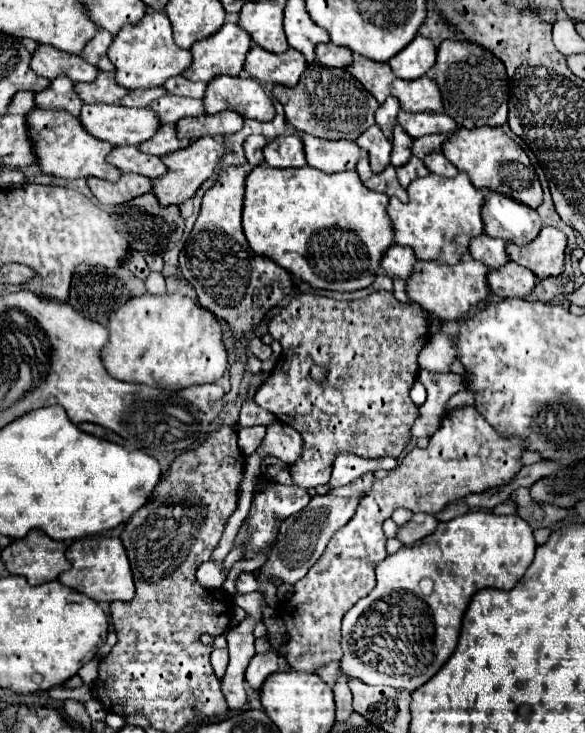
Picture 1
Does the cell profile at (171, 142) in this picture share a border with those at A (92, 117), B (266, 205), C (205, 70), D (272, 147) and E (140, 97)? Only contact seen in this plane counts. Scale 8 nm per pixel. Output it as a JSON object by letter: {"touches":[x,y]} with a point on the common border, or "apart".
{"A":{"touches":[150,137]},"B":"apart","C":"apart","D":"apart","E":"apart"}

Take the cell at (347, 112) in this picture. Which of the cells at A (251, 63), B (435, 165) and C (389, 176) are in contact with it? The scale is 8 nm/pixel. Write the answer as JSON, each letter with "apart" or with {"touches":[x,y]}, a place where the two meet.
{"A":{"touches":[295,84]},"B":"apart","C":"apart"}

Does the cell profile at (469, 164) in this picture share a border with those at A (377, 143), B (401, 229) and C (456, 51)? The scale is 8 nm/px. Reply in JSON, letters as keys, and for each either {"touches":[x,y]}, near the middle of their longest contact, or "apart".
{"A":"apart","B":{"touches":[470,179]},"C":{"touches":[478,127]}}

